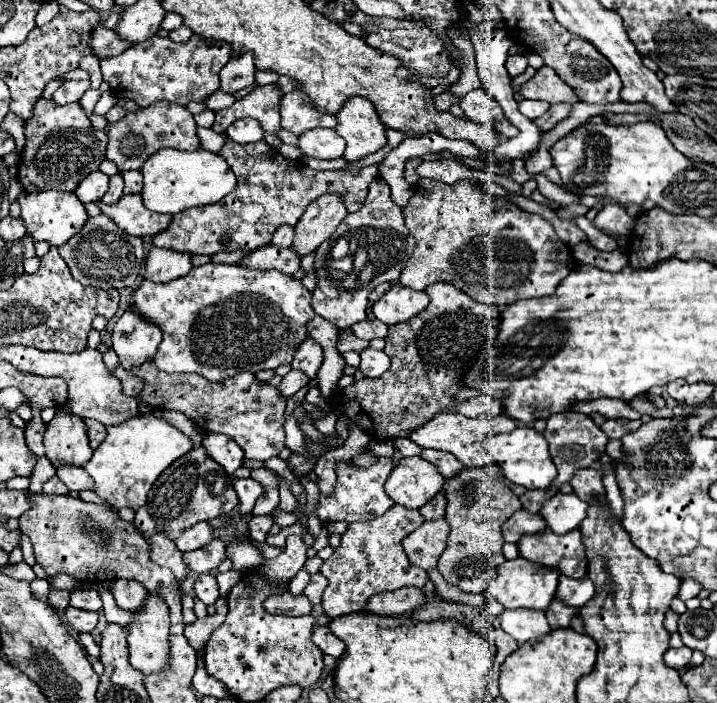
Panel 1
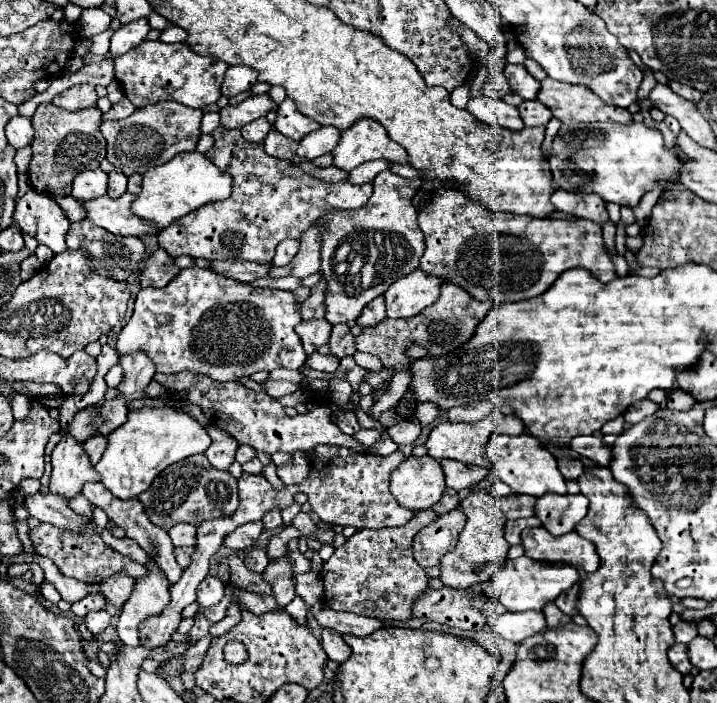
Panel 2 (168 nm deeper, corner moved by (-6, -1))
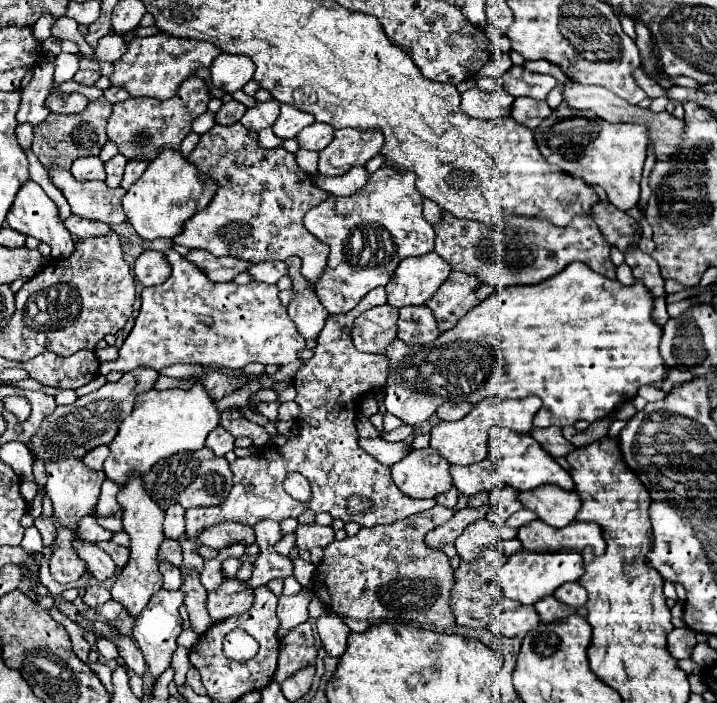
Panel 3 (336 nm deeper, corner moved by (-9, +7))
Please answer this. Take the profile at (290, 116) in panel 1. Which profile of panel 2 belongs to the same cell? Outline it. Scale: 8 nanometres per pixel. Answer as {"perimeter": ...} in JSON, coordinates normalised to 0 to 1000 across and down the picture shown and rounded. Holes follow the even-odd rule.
{"perimeter":[[[402,139],[388,151],[385,165],[388,165],[385,168],[385,185],[393,188],[396,193],[407,196],[407,199],[421,199],[427,191],[446,182],[446,176],[441,176],[441,171],[430,171],[413,154],[413,148],[407,148],[407,142],[402,142]]]}

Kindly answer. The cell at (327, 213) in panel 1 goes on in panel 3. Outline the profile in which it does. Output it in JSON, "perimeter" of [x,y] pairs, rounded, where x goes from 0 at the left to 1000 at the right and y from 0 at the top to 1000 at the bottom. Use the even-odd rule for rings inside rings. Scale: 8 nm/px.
{"perimeter":[[[361,373],[344,381],[344,390],[358,401],[386,404],[386,398],[400,390],[400,378],[397,373]]]}

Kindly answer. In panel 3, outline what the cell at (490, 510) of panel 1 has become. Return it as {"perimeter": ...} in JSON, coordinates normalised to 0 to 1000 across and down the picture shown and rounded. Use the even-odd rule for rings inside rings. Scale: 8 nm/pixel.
{"perimeter":[[[665,740],[635,768],[635,780],[643,797],[662,797],[674,780],[696,771],[696,754],[682,740]]]}

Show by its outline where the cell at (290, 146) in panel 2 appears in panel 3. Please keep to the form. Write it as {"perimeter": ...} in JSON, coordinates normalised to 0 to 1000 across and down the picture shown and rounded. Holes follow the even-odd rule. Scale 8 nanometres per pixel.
{"perimeter":[[[378,182],[361,188],[358,193],[361,193],[361,205],[364,205],[367,211],[386,211],[386,208],[392,208],[392,199],[381,193],[381,185],[378,185]]]}

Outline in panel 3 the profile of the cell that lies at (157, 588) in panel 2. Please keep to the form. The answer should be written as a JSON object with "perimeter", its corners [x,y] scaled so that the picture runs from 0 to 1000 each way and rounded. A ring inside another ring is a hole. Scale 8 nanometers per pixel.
{"perimeter":[[[188,677],[180,683],[180,688],[169,691],[163,711],[172,723],[172,754],[180,760],[180,768],[183,768],[183,794],[180,794],[177,805],[160,822],[160,831],[155,834],[155,845],[158,845],[158,853],[169,856],[180,868],[183,876],[191,876],[197,871],[197,865],[205,862],[208,851],[219,839],[225,839],[225,831],[227,831],[227,822],[219,808],[222,805],[219,782],[222,782],[222,774],[230,768],[230,760],[225,751],[230,728],[211,711],[205,697],[199,694],[197,677]]]}

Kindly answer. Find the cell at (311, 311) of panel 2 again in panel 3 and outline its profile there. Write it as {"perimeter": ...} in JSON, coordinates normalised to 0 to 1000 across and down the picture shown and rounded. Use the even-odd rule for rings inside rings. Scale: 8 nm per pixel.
{"perimeter":[[[328,174],[322,179],[297,179],[286,188],[264,219],[264,228],[283,250],[314,262],[303,267],[286,299],[261,313],[255,330],[244,336],[241,344],[258,353],[289,356],[297,364],[344,370],[350,376],[417,364],[423,373],[420,387],[439,410],[439,398],[456,376],[459,353],[425,327],[423,307],[437,293],[448,290],[456,276],[448,273],[434,250],[414,236],[411,222],[395,211],[364,211],[358,191],[339,182],[336,174]]]}

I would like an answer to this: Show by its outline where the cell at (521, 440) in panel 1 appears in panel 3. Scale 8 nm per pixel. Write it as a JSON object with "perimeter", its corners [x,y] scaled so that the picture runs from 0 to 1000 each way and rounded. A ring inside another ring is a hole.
{"perimeter":[[[690,606],[682,615],[682,649],[679,654],[688,660],[688,666],[693,669],[693,674],[699,677],[702,688],[721,694],[721,697],[743,697],[749,691],[757,688],[777,688],[785,697],[796,697],[799,694],[799,683],[791,674],[791,669],[785,669],[752,632],[749,626],[743,626],[738,617],[724,617],[715,615],[710,609],[699,609]]]}

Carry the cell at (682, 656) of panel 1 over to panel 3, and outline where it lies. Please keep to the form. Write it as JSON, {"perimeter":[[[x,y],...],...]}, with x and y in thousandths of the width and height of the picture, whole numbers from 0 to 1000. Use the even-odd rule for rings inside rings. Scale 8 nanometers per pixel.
{"perimeter":[[[955,890],[951,893],[940,893],[930,903],[930,923],[940,936],[961,936],[965,923],[972,916],[969,899],[964,893]]]}

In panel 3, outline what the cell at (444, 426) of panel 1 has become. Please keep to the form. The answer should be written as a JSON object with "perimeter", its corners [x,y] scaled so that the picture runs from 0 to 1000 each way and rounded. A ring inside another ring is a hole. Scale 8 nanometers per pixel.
{"perimeter":[[[682,563],[660,578],[660,583],[637,597],[637,600],[612,600],[601,612],[601,637],[612,640],[618,651],[623,651],[626,660],[662,660],[679,651],[679,617],[685,606],[707,606],[718,615],[738,615],[741,612],[741,597],[746,586],[755,580],[755,569],[749,563],[735,563],[729,569],[702,569],[696,563]]]}

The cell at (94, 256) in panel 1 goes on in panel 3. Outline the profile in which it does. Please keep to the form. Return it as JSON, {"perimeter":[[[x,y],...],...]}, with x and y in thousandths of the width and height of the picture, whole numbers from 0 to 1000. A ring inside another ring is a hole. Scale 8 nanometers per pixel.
{"perimeter":[[[96,307],[91,316],[88,316],[88,321],[99,330],[99,333],[105,333],[105,336],[110,336],[110,339],[124,339],[124,336],[146,336],[155,324],[149,321],[149,319],[144,319],[144,316],[132,316],[132,313],[121,313],[121,310],[113,310],[113,307]]]}

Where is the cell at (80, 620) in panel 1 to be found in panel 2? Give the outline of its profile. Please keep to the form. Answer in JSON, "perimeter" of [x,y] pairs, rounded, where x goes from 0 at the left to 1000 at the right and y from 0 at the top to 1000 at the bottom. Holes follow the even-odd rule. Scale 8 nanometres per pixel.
{"perimeter":[[[148,868],[123,871],[123,873],[117,876],[117,888],[120,888],[120,893],[123,893],[131,905],[137,905],[137,902],[153,888],[153,873],[151,873]]]}

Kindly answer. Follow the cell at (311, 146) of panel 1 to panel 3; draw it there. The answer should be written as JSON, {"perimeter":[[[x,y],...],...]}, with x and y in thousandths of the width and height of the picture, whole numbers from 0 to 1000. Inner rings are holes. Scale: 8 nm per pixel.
{"perimeter":[[[439,174],[428,182],[423,182],[417,191],[414,191],[414,202],[420,211],[425,213],[450,213],[462,199],[464,199],[464,182],[459,176],[448,176],[448,174]]]}

